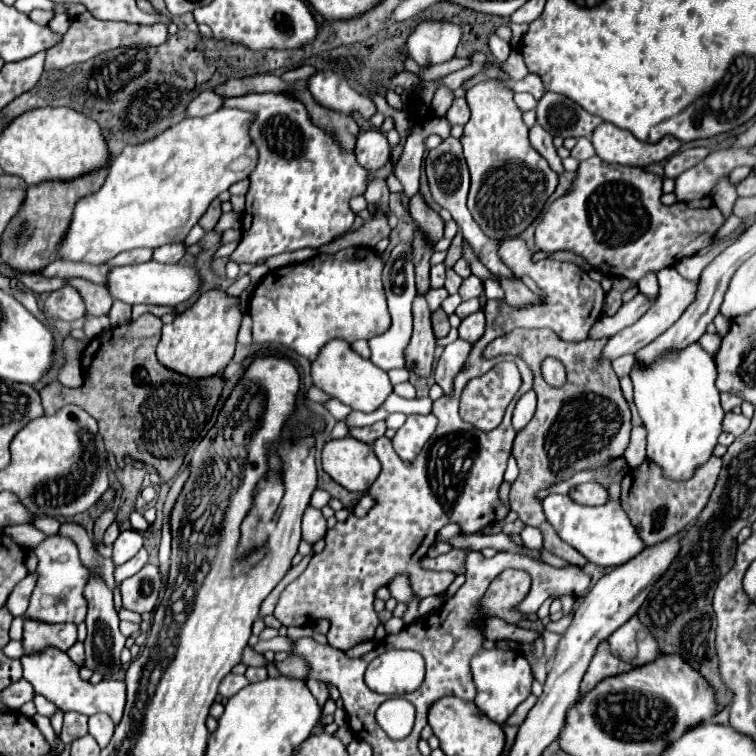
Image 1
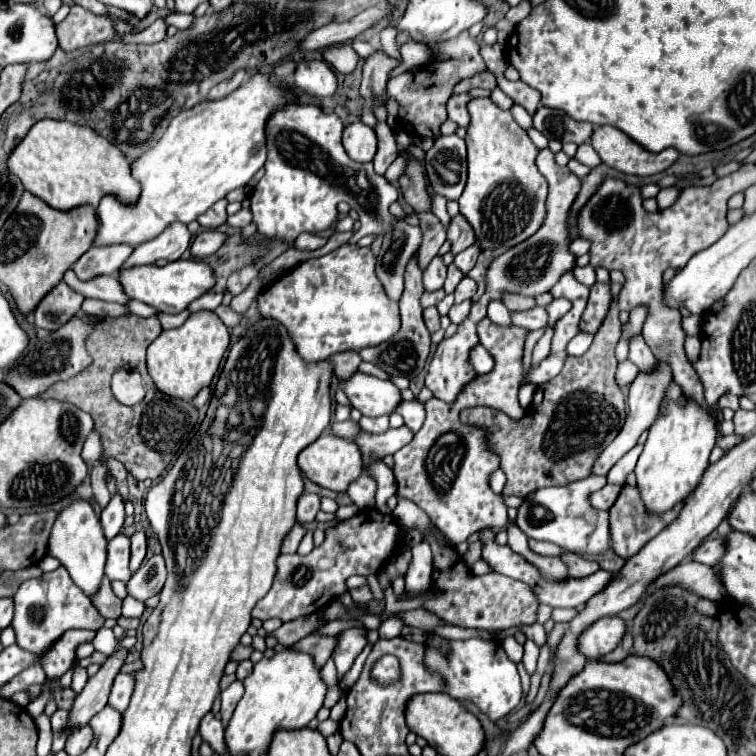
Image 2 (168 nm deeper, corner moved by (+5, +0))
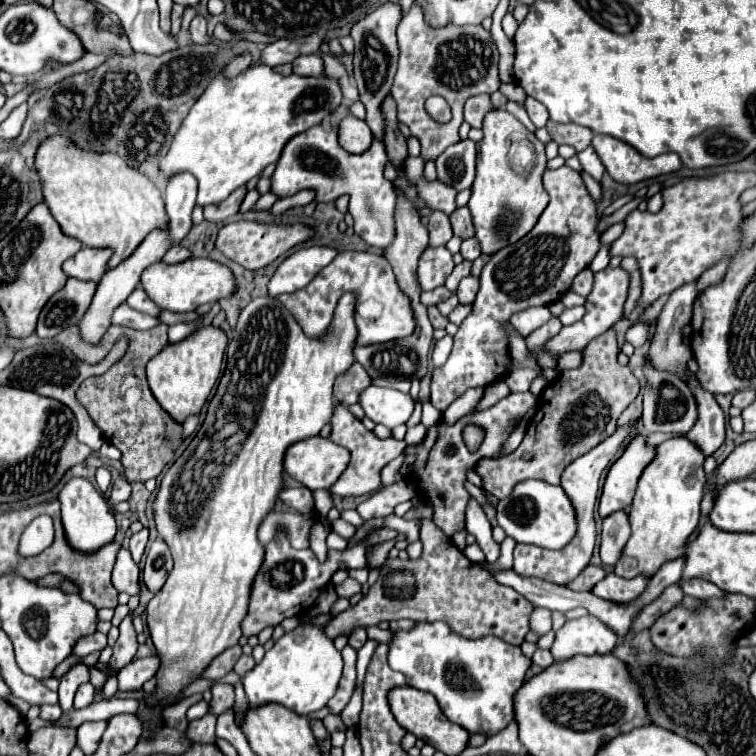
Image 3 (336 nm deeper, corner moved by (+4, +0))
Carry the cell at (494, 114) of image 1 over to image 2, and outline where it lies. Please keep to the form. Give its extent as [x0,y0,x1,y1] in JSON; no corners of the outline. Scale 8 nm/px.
[459,99,547,249]

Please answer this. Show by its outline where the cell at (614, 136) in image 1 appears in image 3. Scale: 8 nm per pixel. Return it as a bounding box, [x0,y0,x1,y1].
[592,135,682,183]

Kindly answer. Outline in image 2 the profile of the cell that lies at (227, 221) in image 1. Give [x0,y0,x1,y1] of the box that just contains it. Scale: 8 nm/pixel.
[227,207,253,227]

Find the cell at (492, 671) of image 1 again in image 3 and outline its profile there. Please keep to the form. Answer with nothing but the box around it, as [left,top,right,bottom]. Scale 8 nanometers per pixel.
[388,621,532,735]

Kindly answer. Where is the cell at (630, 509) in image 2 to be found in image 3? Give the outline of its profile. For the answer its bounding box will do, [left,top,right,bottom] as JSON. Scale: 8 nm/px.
[600,511,630,565]

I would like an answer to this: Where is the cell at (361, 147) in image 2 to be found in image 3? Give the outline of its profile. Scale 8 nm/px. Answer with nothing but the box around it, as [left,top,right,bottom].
[338,117,374,155]

